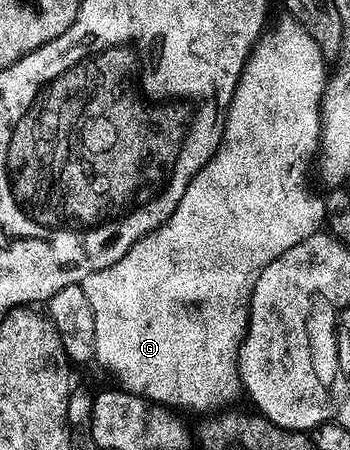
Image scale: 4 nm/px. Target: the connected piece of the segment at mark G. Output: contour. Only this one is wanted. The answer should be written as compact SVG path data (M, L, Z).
M283 18L276 25L269 27L267 31L261 35L260 39L252 46L251 52L248 54L248 61L244 64L244 69L240 75L240 80L236 83L236 89L232 95L232 101L228 103L226 115L222 120L222 135L220 137L220 145L215 154L210 158L210 162L206 162L206 166L202 166L202 170L198 170L198 174L186 186L186 194L182 194L182 202L178 202L178 206L174 210L174 214L170 214L170 218L166 218L166 222L158 225L153 232L147 232L138 242L134 242L130 246L130 250L126 250L126 254L122 258L118 258L118 262L114 262L114 266L110 266L106 270L98 270L91 272L84 279L84 289L86 290L86 298L90 298L90 310L94 310L94 342L96 343L95 363L101 364L114 379L117 380L119 387L125 392L132 392L136 396L142 396L145 400L167 406L173 410L181 410L180 408L189 408L192 412L204 412L203 414L212 414L217 410L227 409L236 400L236 395L241 395L242 385L240 382L240 348L244 344L244 337L248 335L248 308L252 304L252 291L258 282L258 278L262 274L262 270L266 270L266 266L270 266L270 262L274 262L274 258L278 258L282 254L286 254L286 250L290 250L290 246L298 246L298 242L302 242L306 238L310 238L315 232L321 231L324 220L324 204L318 197L314 196L304 185L304 163L308 160L308 155L317 151L320 143L320 103L324 97L324 86L326 83L326 68L324 72L324 63L326 57L322 50L318 50L318 42L314 42L314 38L310 38L310 34L297 22L291 18Z

